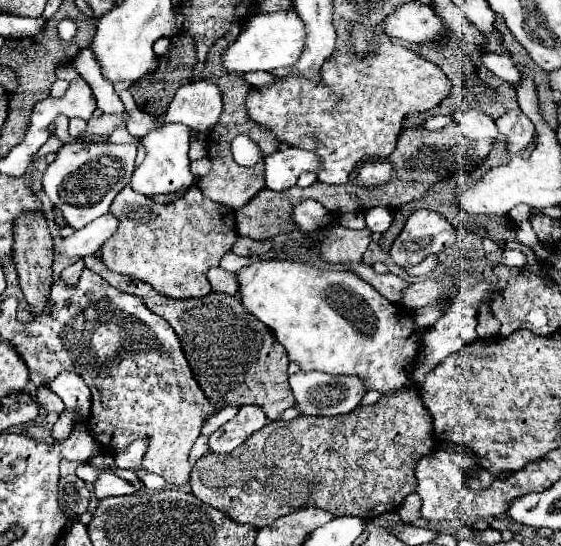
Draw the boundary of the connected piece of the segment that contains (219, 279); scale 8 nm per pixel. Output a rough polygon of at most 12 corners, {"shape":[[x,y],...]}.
{"shape":[[212,267],[208,281],[214,291],[236,295],[236,273]]}

